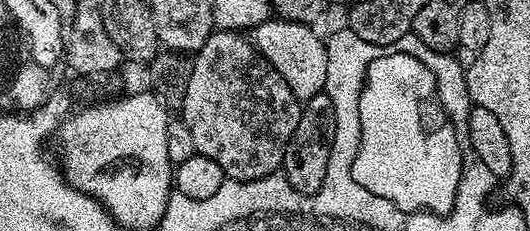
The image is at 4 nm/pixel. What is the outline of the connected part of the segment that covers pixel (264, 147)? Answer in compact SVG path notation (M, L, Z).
M213 32L192 64L191 80L187 80L187 92L179 104L179 118L191 128L198 154L215 160L226 179L235 182L250 182L278 173L295 124L299 124L302 99L287 88L287 80L275 72L241 32Z

